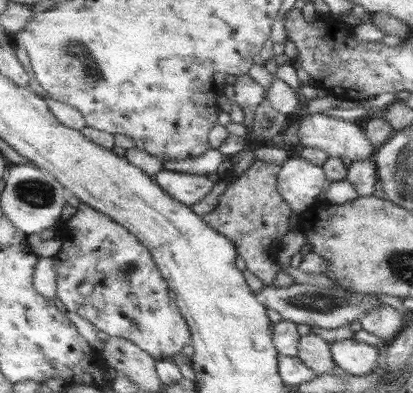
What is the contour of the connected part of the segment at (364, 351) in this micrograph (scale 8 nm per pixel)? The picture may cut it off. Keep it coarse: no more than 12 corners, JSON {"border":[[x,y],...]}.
{"border":[[353,337],[333,342],[336,365],[367,375],[383,366],[377,347]]}

